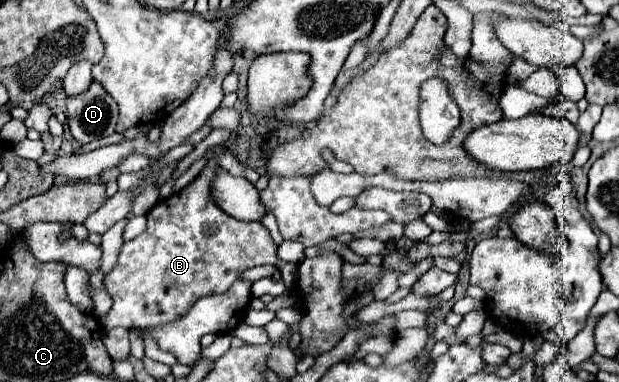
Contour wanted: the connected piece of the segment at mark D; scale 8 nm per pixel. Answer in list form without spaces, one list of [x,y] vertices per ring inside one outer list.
[[[93,81],[87,91],[67,95],[67,119],[73,137],[79,143],[89,143],[115,133],[117,103],[101,83]]]

